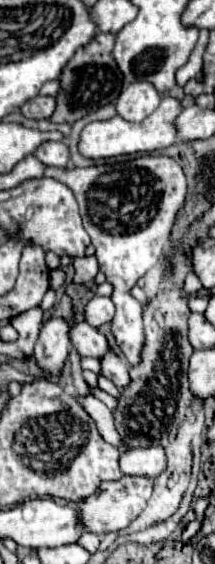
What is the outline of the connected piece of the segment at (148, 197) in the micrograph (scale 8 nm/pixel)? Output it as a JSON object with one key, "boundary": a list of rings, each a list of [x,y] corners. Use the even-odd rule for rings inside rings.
{"boundary":[[[142,156],[128,162],[116,162],[116,164],[104,164],[104,166],[90,166],[90,168],[44,168],[44,176],[60,180],[66,184],[80,206],[80,216],[84,222],[86,232],[92,238],[92,244],[96,248],[96,258],[100,262],[100,272],[106,274],[106,280],[114,286],[112,302],[116,306],[116,316],[112,320],[112,334],[116,336],[116,342],[128,360],[130,366],[136,366],[142,356],[142,342],[144,342],[144,326],[142,326],[142,306],[136,298],[130,296],[130,288],[142,278],[158,260],[160,254],[166,248],[174,218],[178,210],[182,208],[184,194],[186,194],[186,178],[182,168],[166,156]]]}

